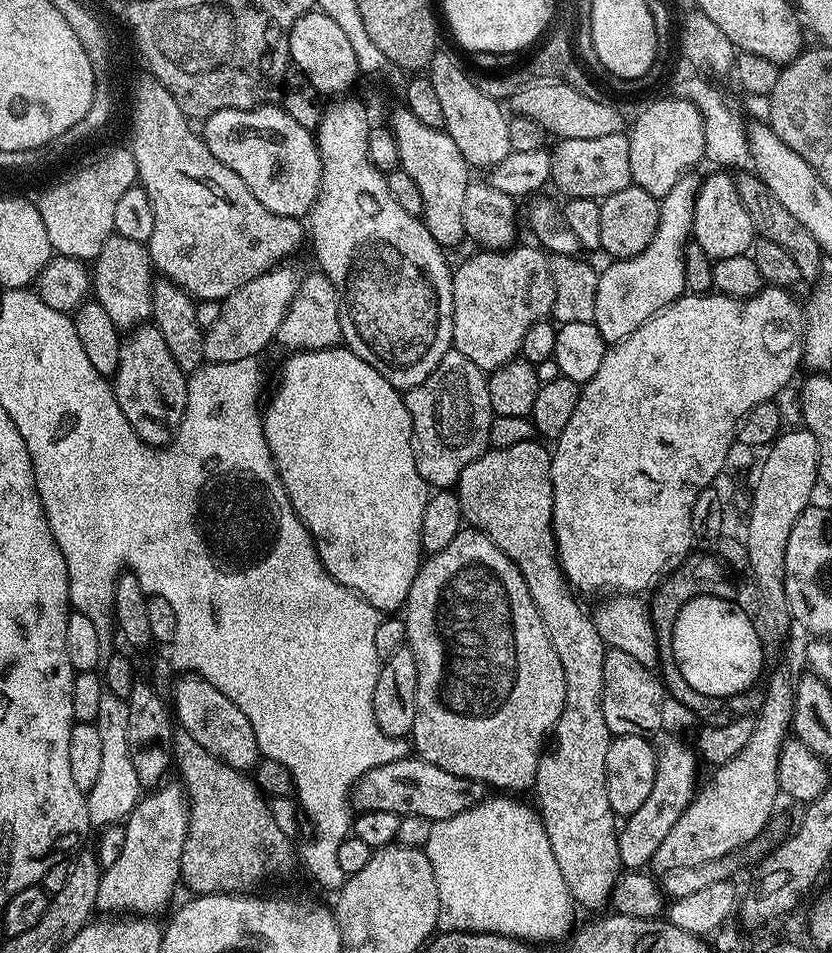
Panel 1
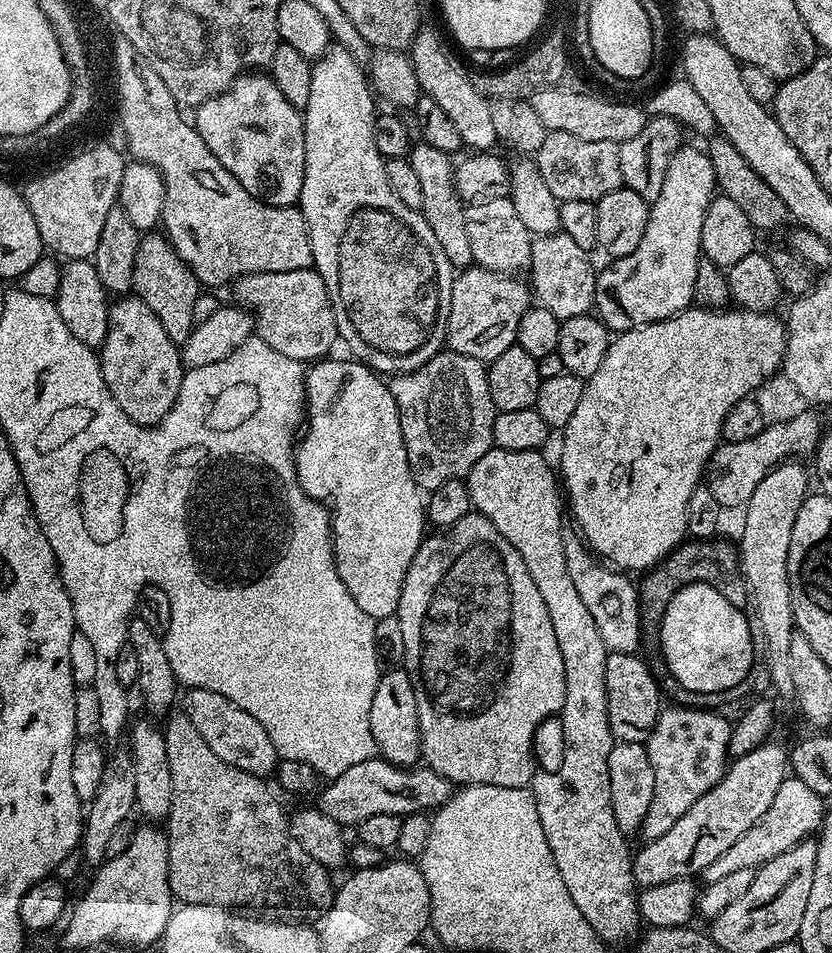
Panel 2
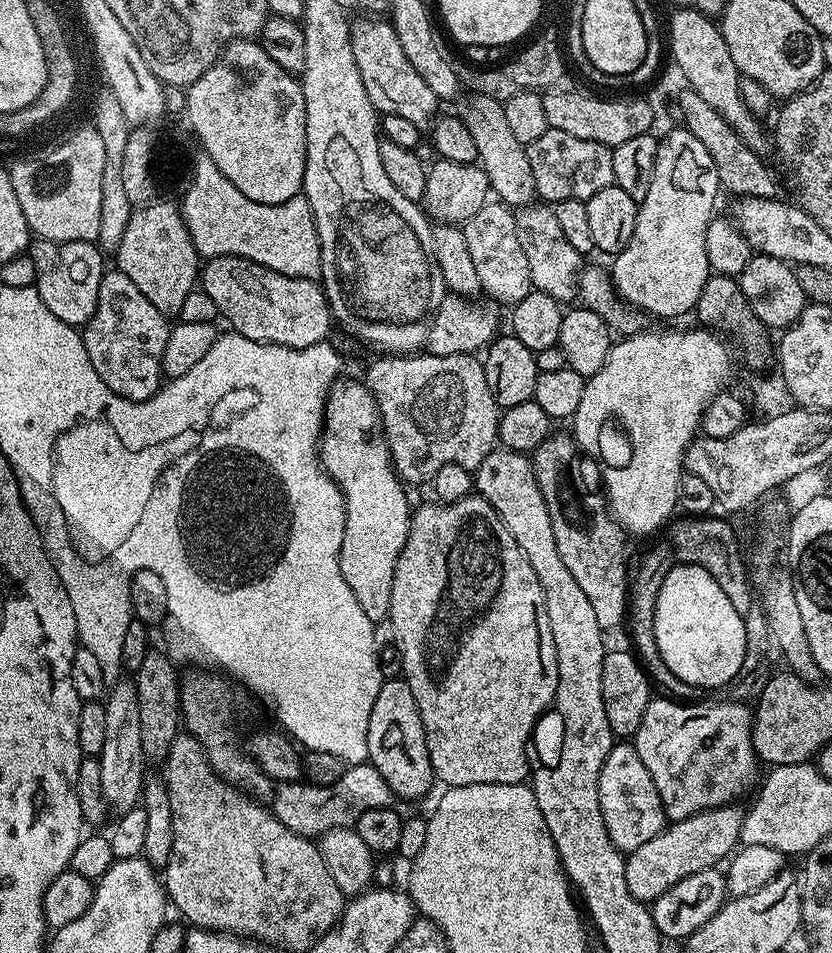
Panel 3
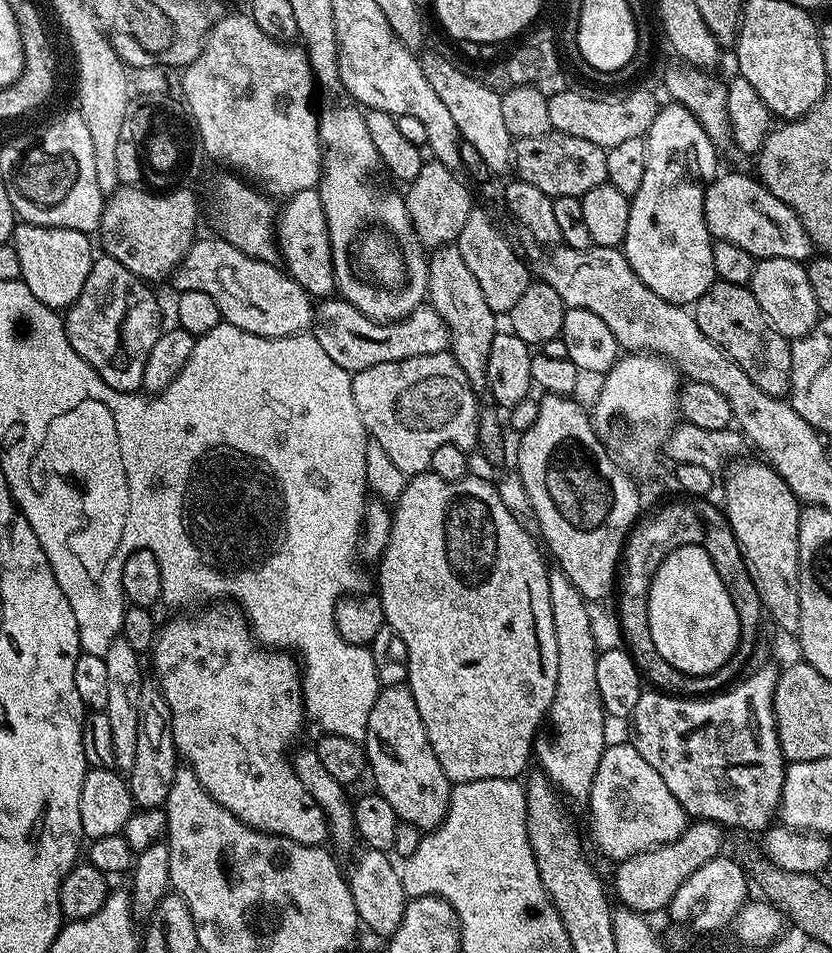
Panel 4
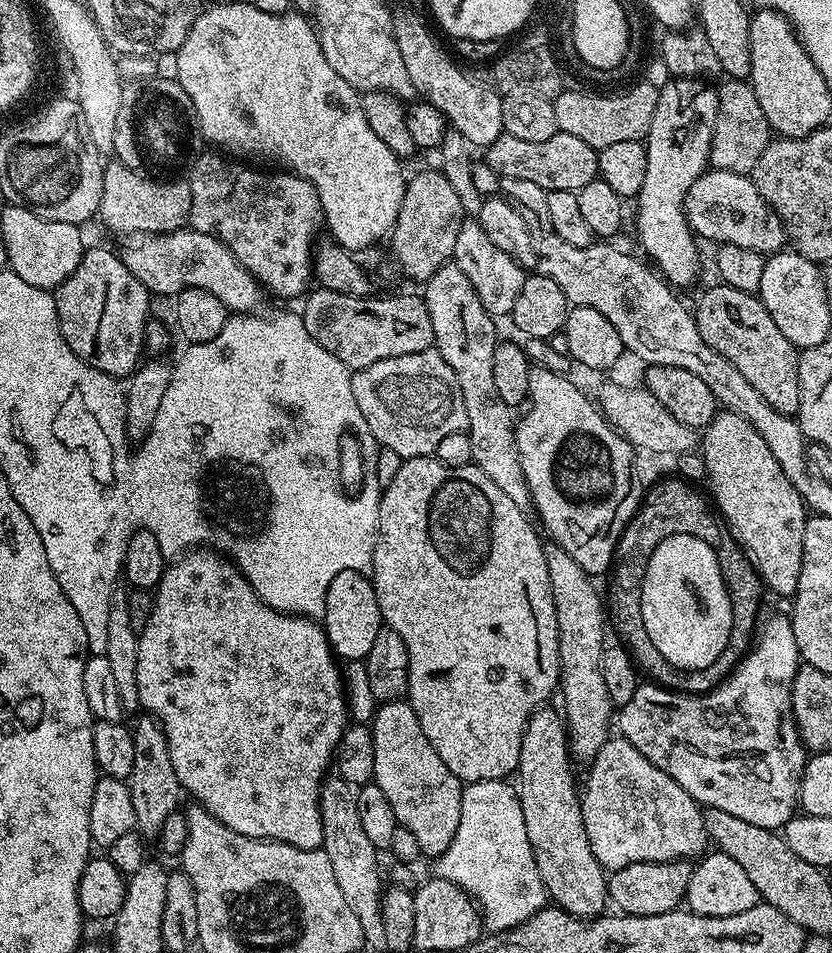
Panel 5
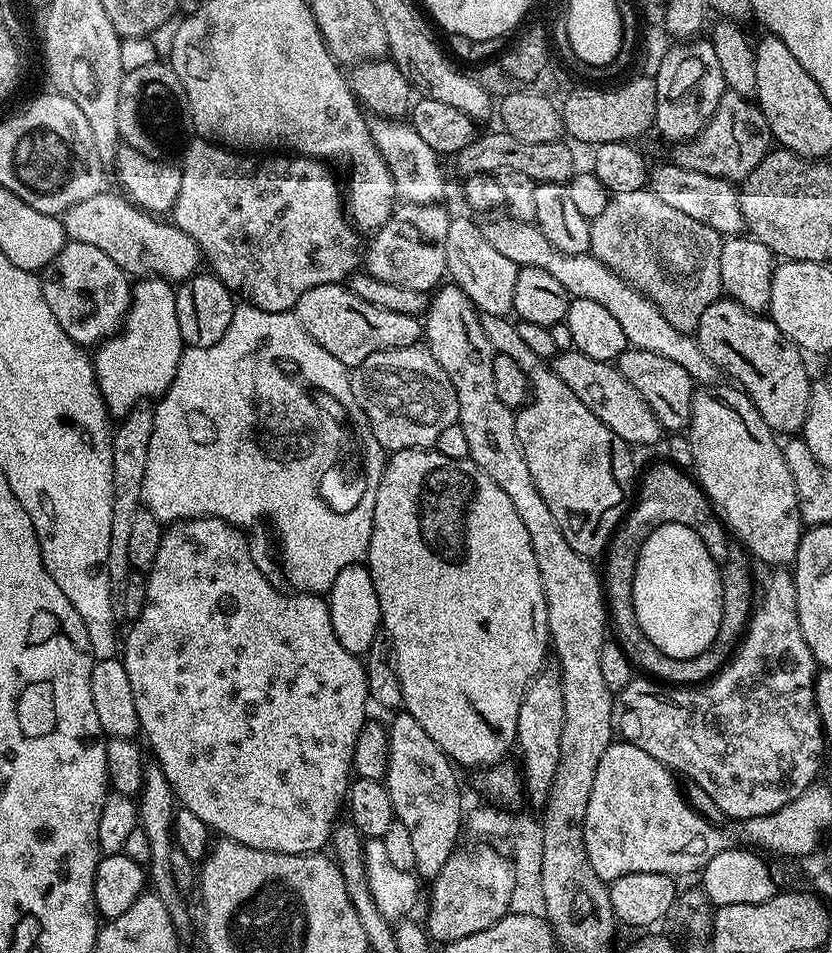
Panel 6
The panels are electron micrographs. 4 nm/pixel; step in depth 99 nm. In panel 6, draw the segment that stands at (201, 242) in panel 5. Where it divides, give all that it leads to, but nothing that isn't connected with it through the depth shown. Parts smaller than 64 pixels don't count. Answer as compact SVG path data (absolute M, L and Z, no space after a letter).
M105 190L94 194L94 198L74 202L74 206L62 214L65 237L98 246L106 258L114 258L118 267L132 278L159 276L169 282L183 282L201 271L202 255L194 238L187 236L175 223L145 212L127 196L116 192Z

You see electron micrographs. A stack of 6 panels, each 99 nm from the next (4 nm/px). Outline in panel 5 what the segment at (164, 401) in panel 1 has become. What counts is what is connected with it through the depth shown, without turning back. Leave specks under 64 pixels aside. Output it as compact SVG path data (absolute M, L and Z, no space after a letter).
M89 247L78 268L57 286L54 295L62 338L70 350L108 376L131 377L146 352L150 293L126 270L123 259L108 248Z

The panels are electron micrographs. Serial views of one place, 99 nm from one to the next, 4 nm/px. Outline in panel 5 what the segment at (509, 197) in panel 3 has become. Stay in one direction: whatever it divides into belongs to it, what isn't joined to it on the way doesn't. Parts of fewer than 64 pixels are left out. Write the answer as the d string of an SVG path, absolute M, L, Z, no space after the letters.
M405 11L393 19L392 29L398 42L398 51L402 53L402 63L410 73L410 82L427 103L433 104L444 115L445 121L451 127L458 129L468 139L469 145L480 150L487 148L490 142L494 142L494 138L504 132L501 93L487 83L475 84L459 68L460 64L440 49L440 44L432 37L431 30L419 20L420 16L415 11Z

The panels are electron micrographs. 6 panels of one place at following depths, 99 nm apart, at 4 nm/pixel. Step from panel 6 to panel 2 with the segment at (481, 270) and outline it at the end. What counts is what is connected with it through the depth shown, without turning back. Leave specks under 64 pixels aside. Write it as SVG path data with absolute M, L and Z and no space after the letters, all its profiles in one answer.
M508 196L490 198L490 202L468 204L465 207L466 235L470 242L472 263L477 268L485 268L491 272L520 274L532 263L532 233L522 226L518 214L514 210L514 202Z

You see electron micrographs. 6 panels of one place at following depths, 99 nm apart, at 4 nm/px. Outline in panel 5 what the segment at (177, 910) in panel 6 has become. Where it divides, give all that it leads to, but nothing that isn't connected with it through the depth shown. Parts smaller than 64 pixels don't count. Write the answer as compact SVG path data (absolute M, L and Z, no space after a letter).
M144 714L140 718L137 724L131 725L134 738L134 770L130 770L126 783L130 790L130 799L134 801L136 831L145 841L152 842L159 837L166 817L181 807L182 789L178 774L174 774L174 762L170 762L170 746L166 742L164 728L153 716Z

